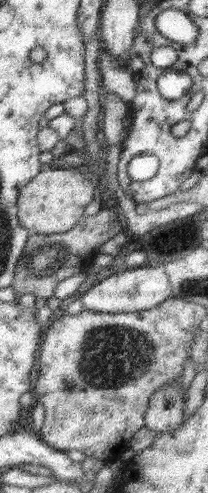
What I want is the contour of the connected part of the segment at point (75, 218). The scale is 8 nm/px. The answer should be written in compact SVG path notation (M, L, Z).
M45 165L43 170L21 190L19 221L31 234L64 234L81 223L86 207L97 198L97 181L80 167L68 169Z

